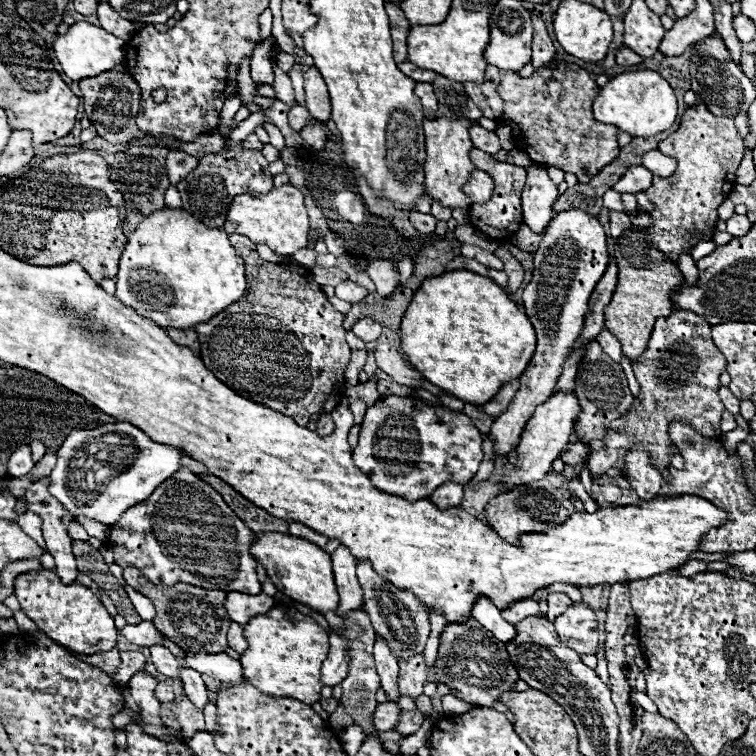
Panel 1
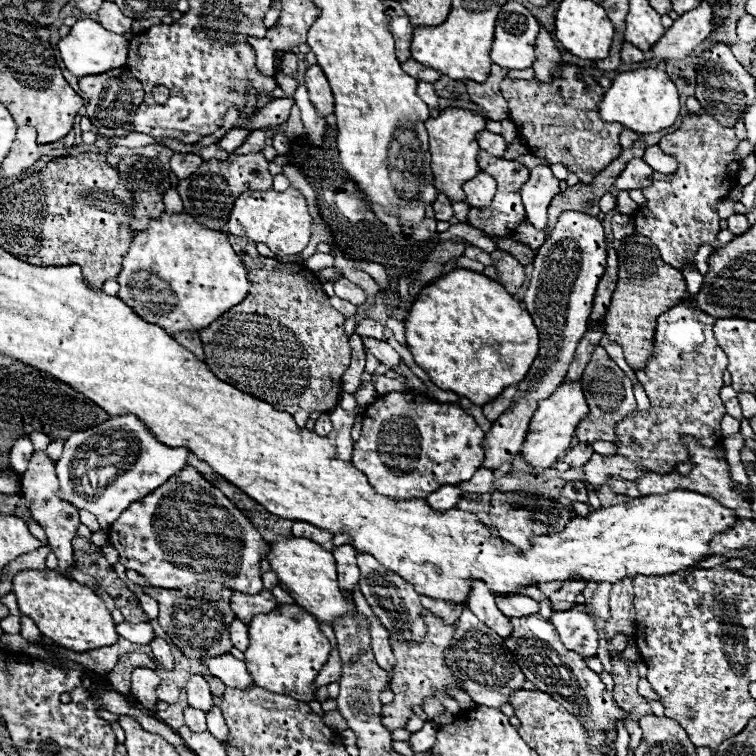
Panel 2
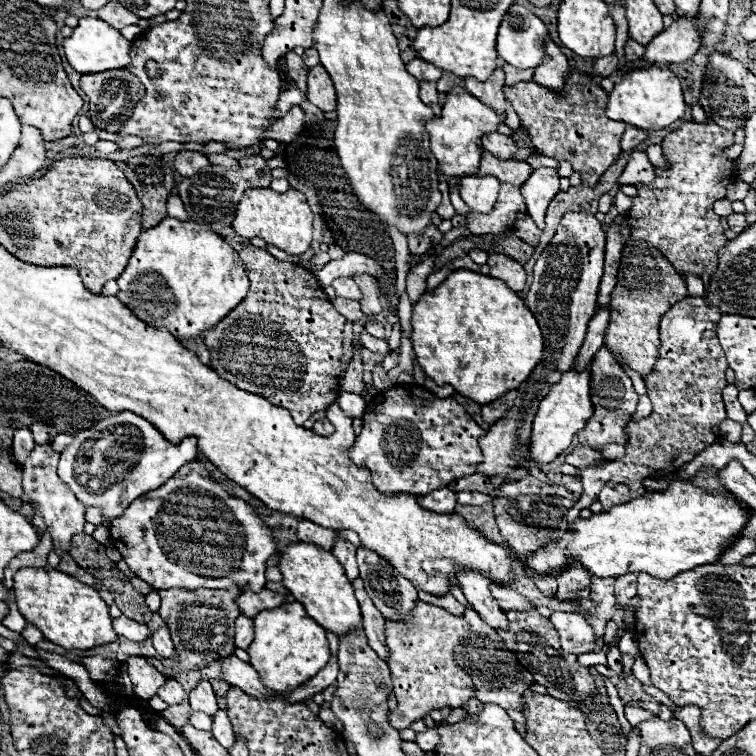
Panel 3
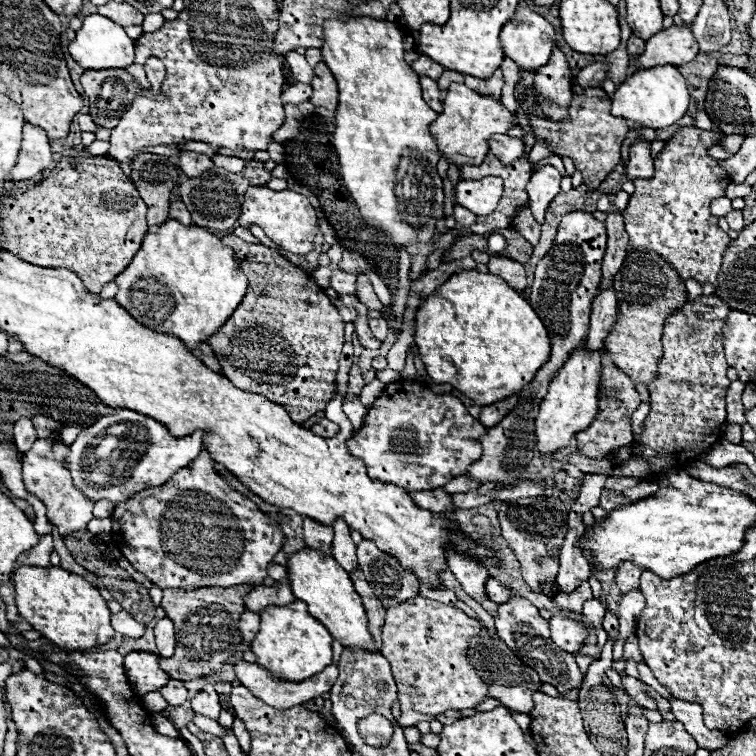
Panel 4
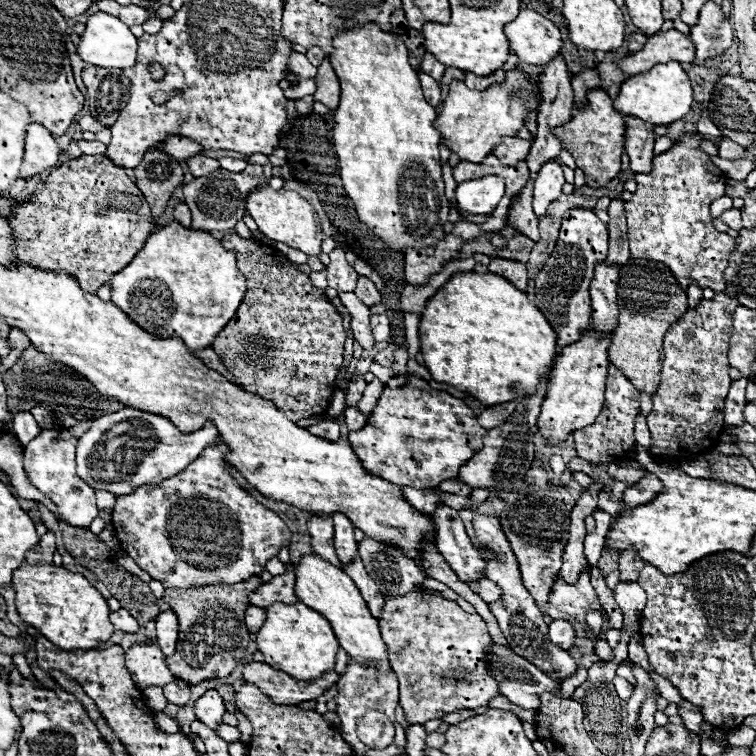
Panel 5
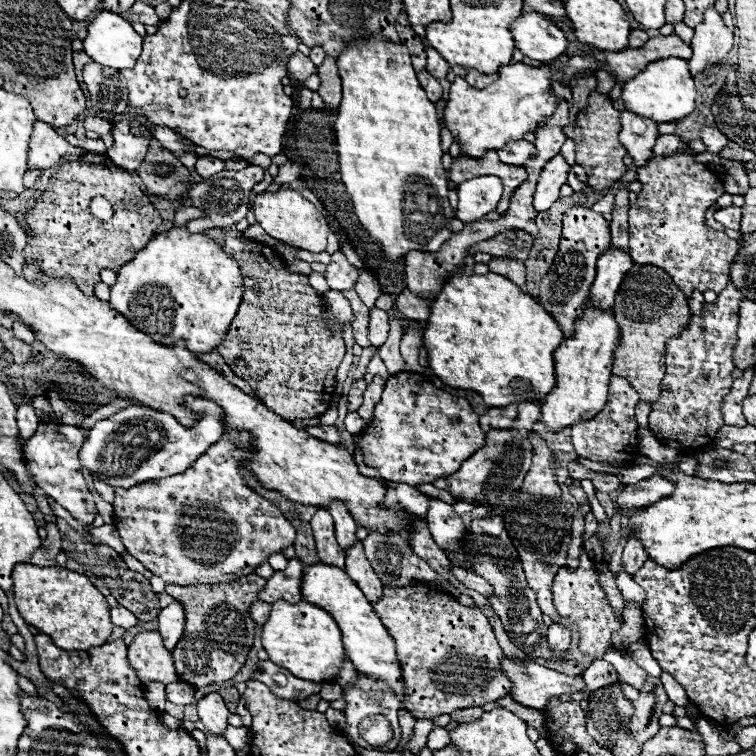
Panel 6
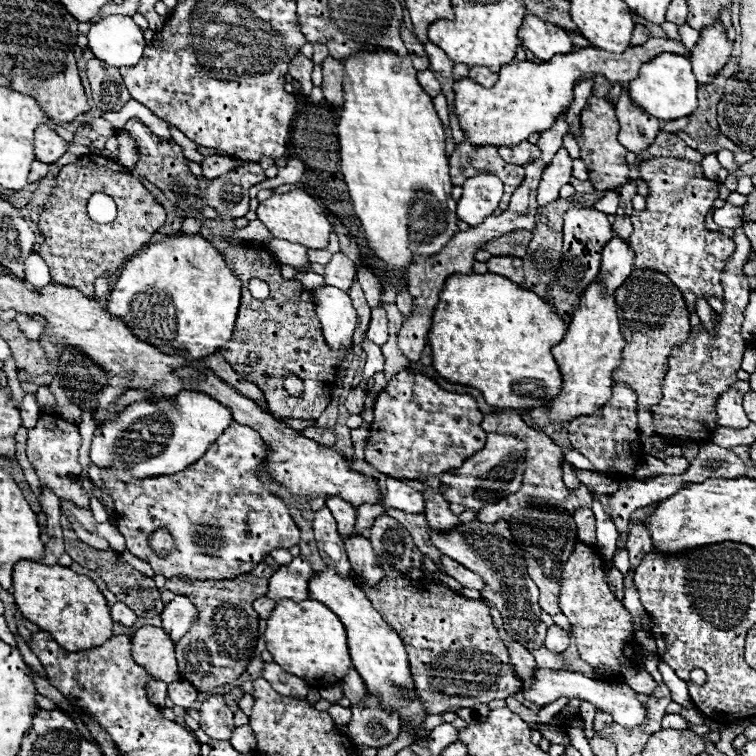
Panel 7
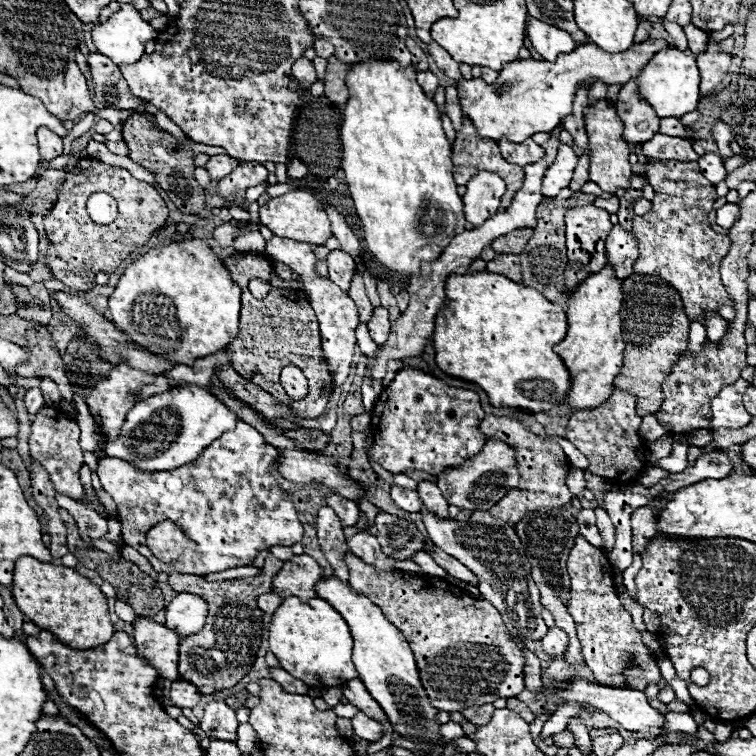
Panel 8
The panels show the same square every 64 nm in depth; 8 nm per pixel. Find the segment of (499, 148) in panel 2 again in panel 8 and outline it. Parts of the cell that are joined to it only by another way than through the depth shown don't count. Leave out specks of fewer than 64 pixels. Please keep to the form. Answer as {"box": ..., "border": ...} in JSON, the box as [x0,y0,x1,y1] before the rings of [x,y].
{"box":[500,138,544,166],"border":[[[502,138],[500,142],[500,152],[502,156],[512,162],[512,164],[518,164],[518,166],[526,166],[526,164],[532,164],[532,162],[538,162],[540,158],[544,158],[544,148],[538,146],[532,138],[516,144],[516,142],[508,142],[506,138]]]}

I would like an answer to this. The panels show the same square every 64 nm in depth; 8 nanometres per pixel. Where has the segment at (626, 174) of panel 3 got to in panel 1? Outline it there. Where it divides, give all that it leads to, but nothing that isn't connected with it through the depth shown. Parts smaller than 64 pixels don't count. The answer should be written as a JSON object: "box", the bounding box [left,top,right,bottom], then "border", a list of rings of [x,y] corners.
{"box":[612,164,652,194],"border":[[[636,164],[636,166],[630,166],[626,174],[612,188],[616,192],[636,194],[636,192],[644,192],[648,186],[652,186],[652,172],[642,164]]]}

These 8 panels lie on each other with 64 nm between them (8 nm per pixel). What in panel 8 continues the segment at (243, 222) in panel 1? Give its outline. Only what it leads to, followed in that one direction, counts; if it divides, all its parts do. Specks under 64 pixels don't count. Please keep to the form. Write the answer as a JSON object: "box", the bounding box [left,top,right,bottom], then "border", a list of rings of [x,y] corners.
{"box":[260,190,332,246],"border":[[[294,190],[294,192],[286,192],[284,196],[270,198],[268,204],[260,208],[260,222],[266,224],[276,236],[290,238],[296,242],[308,242],[316,246],[324,246],[324,242],[332,236],[332,224],[326,216],[322,202],[318,202],[312,194],[304,190]]]}

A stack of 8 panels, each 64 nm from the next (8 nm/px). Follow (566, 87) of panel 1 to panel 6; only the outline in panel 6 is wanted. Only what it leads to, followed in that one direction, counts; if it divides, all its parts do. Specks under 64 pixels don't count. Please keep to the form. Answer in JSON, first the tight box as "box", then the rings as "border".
{"box":[564,92,626,190],"border":[[[598,92],[590,94],[588,106],[580,110],[576,124],[564,128],[564,134],[576,142],[576,162],[584,166],[588,174],[588,184],[594,190],[604,190],[626,174],[626,166],[622,162],[626,150],[618,142],[618,132],[620,132],[620,112],[612,106],[612,100],[608,96],[602,96]]]}

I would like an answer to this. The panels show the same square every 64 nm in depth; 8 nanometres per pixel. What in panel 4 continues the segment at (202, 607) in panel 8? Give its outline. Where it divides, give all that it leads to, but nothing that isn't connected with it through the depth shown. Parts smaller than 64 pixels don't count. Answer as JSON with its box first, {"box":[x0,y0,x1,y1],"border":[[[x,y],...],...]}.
{"box":[154,616,174,658],"border":[[[168,616],[158,620],[158,624],[154,626],[154,634],[158,644],[158,654],[164,658],[172,656],[174,654],[174,624]]]}

